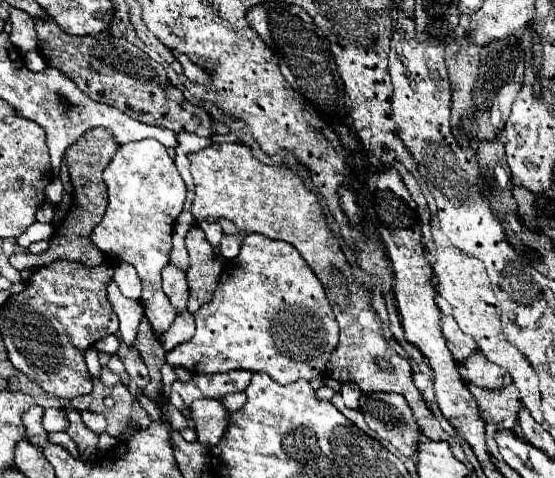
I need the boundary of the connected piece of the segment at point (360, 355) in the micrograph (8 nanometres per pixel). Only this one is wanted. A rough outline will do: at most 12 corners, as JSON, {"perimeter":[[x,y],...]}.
{"perimeter":[[241,143],[191,153],[193,217],[291,243],[341,327],[327,375],[401,393],[427,439],[451,441],[383,339],[319,197]]}

